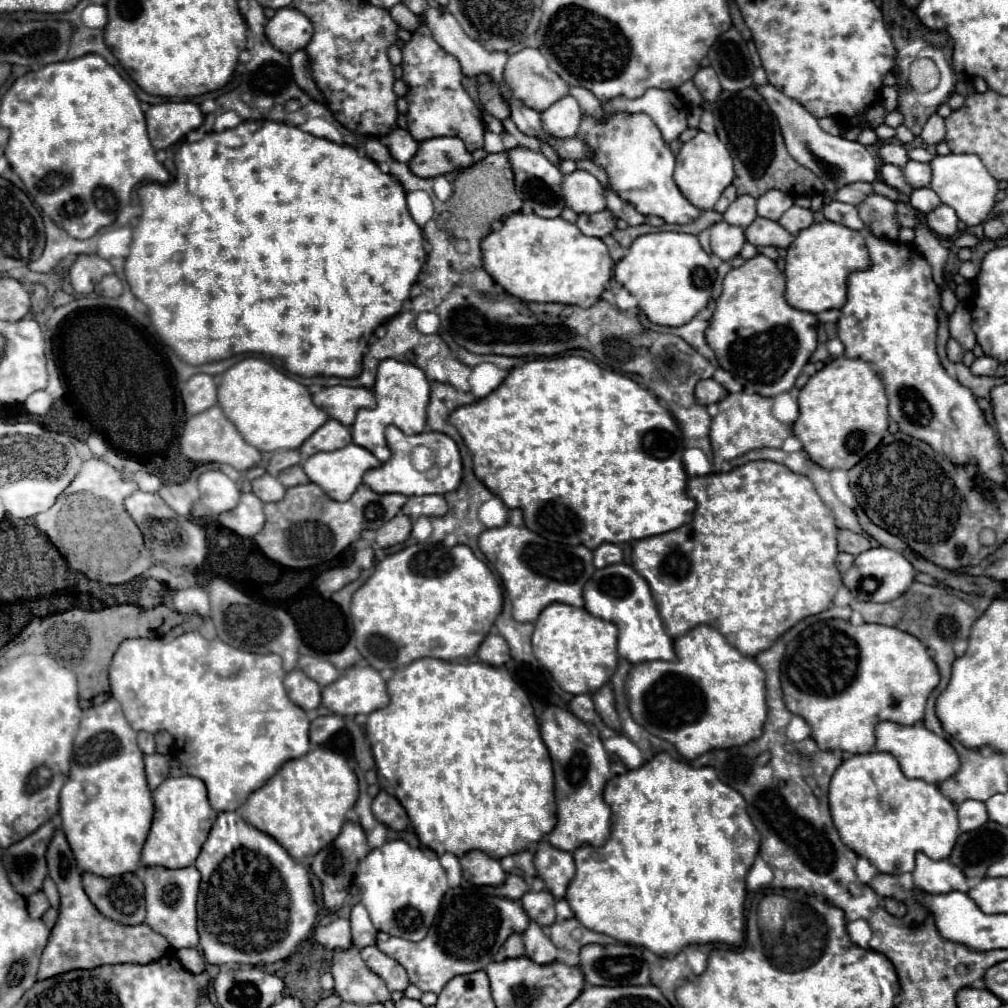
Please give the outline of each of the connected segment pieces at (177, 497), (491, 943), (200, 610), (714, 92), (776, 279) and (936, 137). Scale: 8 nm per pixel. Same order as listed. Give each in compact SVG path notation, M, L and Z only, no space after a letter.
M191 476L187 482L183 484L165 484L159 490L161 498L179 514L185 516L185 512L189 512L191 506L191 498L197 498L197 486L195 486L195 478Z
M463 886L453 888L445 894L439 914L439 922L429 928L427 938L423 938L421 942L401 940L385 932L377 934L377 948L389 958L395 958L407 970L411 984L421 988L421 992L439 994L453 976L483 970L491 962L491 950L501 948L503 936L507 940L515 932L523 934L531 922L519 902L487 896L477 892L475 888Z
M191 586L187 590L175 592L173 604L175 604L175 610L181 614L209 616L209 594L201 586Z
M699 68L699 72L693 76L693 84L697 86L697 90L701 92L705 102L715 102L717 96L721 94L721 84L717 80L717 74L713 72L713 68Z
M759 254L741 268L733 268L723 280L723 294L705 332L717 362L745 392L777 396L795 386L811 354L817 348L819 320L811 312L795 310L785 300L785 276L773 260Z
M933 114L927 124L923 126L923 132L921 132L921 138L927 142L927 144L939 144L945 140L945 120L937 114Z

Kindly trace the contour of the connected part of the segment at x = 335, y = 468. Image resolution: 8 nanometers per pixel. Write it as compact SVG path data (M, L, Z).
M349 444L345 448L333 450L333 452L317 452L313 456L307 458L307 462L303 464L303 470L307 472L307 476L311 478L311 482L319 484L325 494L337 502L345 502L353 496L353 492L357 490L357 486L363 482L363 474L371 468L381 466L383 462L377 460L369 450L357 446L357 444Z

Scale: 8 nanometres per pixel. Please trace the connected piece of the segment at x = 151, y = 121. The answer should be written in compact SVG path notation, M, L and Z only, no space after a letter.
M163 102L147 110L147 128L153 148L165 150L179 142L187 132L199 128L205 120L193 102Z

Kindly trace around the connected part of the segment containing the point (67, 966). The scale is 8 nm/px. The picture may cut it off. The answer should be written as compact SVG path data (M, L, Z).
M57 828L49 844L47 866L49 866L49 876L57 884L61 904L59 904L57 922L51 930L49 942L41 956L37 980L45 980L49 976L57 976L77 968L97 968L103 964L125 964L125 962L149 964L165 954L165 950L169 948L169 942L161 934L153 932L147 924L137 924L137 926L117 924L115 920L101 916L101 912L93 908L93 902L83 892L81 872L77 868L77 862L73 858L73 852L61 828Z

